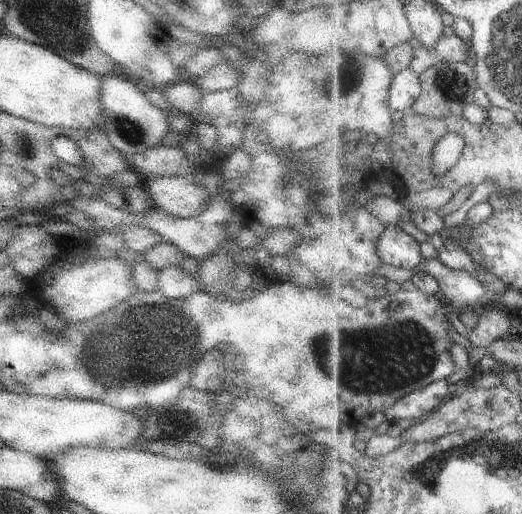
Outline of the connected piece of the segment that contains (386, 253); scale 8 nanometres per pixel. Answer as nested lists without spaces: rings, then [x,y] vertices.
[[[388,225],[388,231],[386,235],[383,235],[378,251],[383,263],[406,268],[407,270],[417,271],[425,261],[425,257],[421,253],[421,243],[413,235],[409,235],[405,229],[395,225]]]

